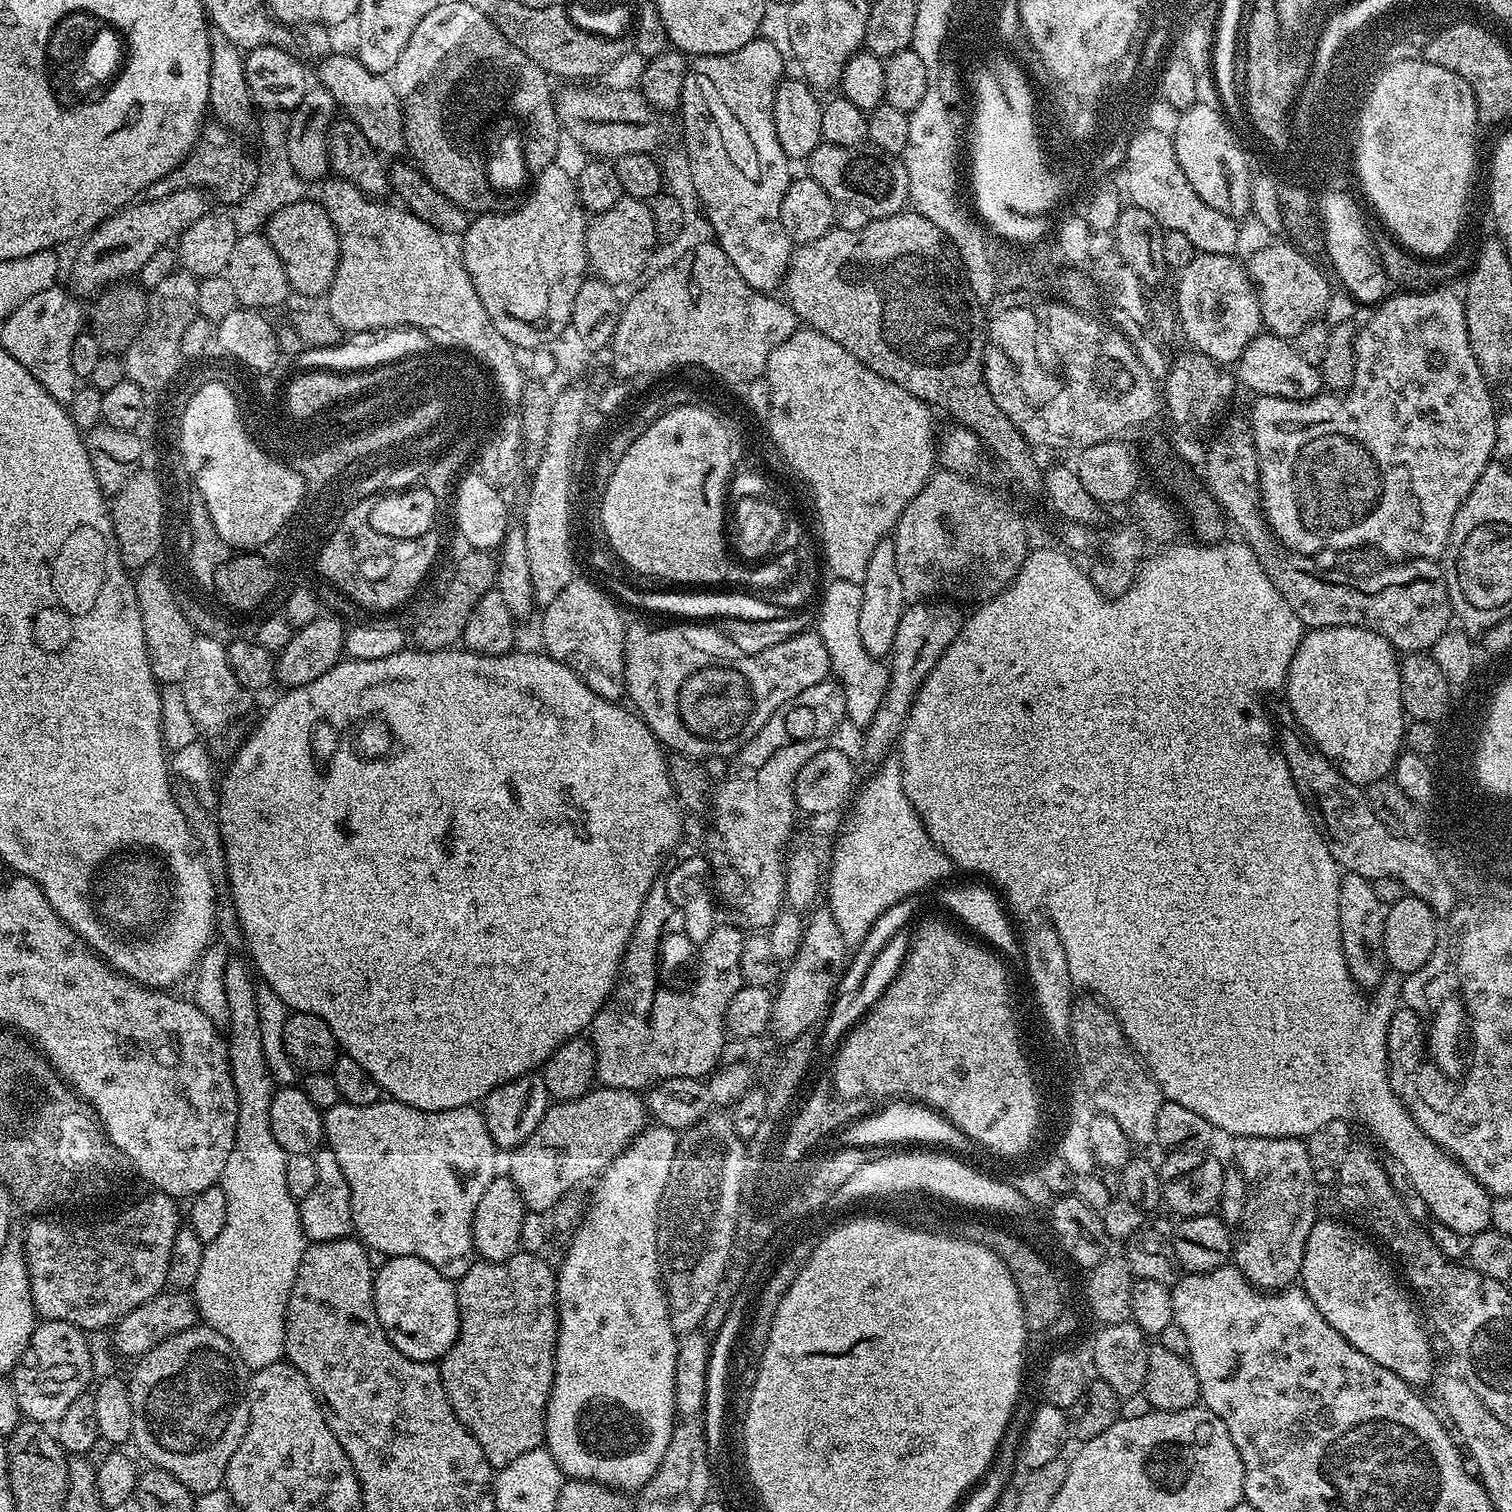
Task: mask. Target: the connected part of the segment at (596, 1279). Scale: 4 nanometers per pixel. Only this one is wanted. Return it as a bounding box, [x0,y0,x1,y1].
[544,1126,678,1494]

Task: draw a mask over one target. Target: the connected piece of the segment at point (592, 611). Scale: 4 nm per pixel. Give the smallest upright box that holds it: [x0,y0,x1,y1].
[540,578,626,702]

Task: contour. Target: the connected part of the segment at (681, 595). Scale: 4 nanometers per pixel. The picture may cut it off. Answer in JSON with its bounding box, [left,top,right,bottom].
[612,581,791,621]

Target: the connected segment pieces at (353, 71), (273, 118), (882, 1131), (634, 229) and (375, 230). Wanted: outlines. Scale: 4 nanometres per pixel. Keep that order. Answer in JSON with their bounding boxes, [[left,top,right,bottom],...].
[[319,50,405,158],[230,110,305,236],[842,1100,976,1157],[588,198,657,286],[322,178,512,369]]

